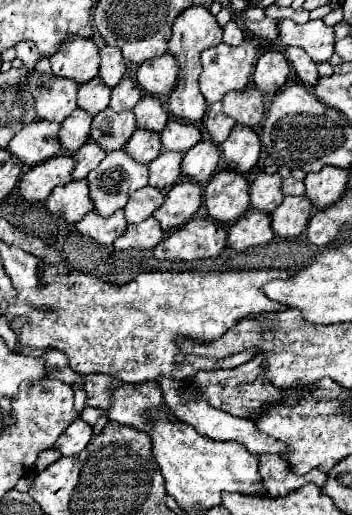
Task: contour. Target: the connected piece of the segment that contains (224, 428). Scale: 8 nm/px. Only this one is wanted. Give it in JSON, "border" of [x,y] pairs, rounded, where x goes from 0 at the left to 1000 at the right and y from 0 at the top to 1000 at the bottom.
{"border":[[[452,736],[452,751],[463,759],[463,775],[469,783],[480,786],[480,794],[531,825],[548,825],[565,845],[582,845],[594,852],[611,852],[611,856],[673,856],[685,864],[696,864],[696,872],[707,872],[719,883],[810,883],[815,880],[815,860],[804,856],[787,856],[776,852],[770,845],[747,841],[730,833],[730,825],[713,817],[713,814],[685,814],[685,810],[662,810],[639,798],[616,798],[605,790],[594,790],[577,775],[560,775],[560,779],[537,779],[537,783],[514,783],[509,775],[509,759],[526,755],[537,748],[537,740],[497,740],[497,736]]]}

